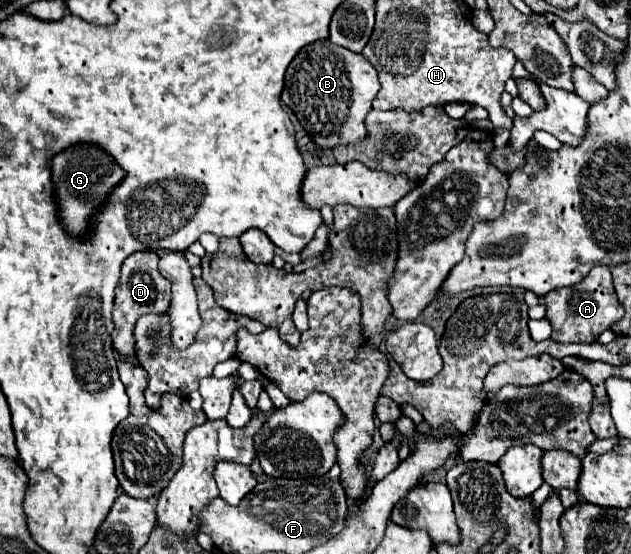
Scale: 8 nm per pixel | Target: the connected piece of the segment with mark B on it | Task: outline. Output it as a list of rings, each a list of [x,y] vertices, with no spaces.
[[[317,40],[303,46],[291,60],[281,100],[295,112],[305,132],[321,148],[333,148],[337,142],[347,144],[365,138],[365,116],[379,88],[377,72],[365,56],[331,44],[331,40]]]

